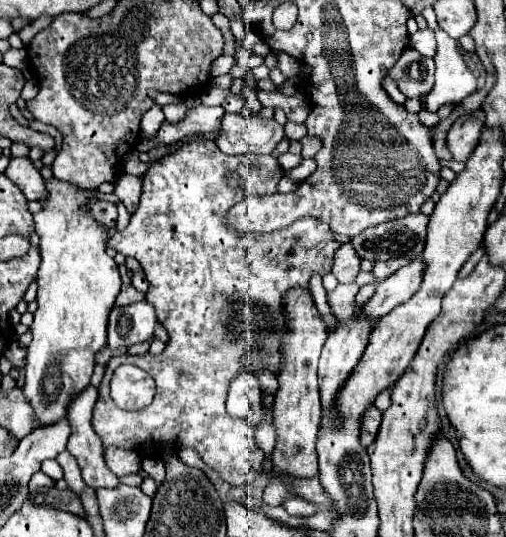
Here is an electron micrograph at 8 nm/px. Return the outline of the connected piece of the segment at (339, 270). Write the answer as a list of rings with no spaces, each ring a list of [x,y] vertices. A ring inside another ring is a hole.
[[[341,244],[341,248],[337,250],[337,256],[333,258],[333,274],[337,276],[337,280],[355,280],[359,274],[359,258],[353,250],[351,244]]]

